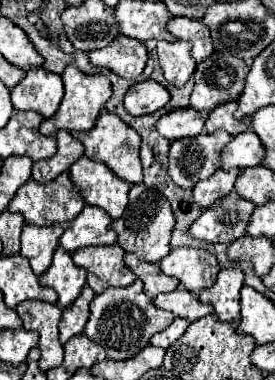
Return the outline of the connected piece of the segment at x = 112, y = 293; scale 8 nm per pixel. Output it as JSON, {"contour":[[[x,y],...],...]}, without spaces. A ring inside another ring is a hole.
{"contour":[[[137,280],[127,288],[109,288],[91,302],[91,316],[85,334],[105,348],[109,360],[127,360],[143,350],[155,332],[165,330],[173,318],[171,312],[155,308],[153,300],[143,294],[143,282]]]}

